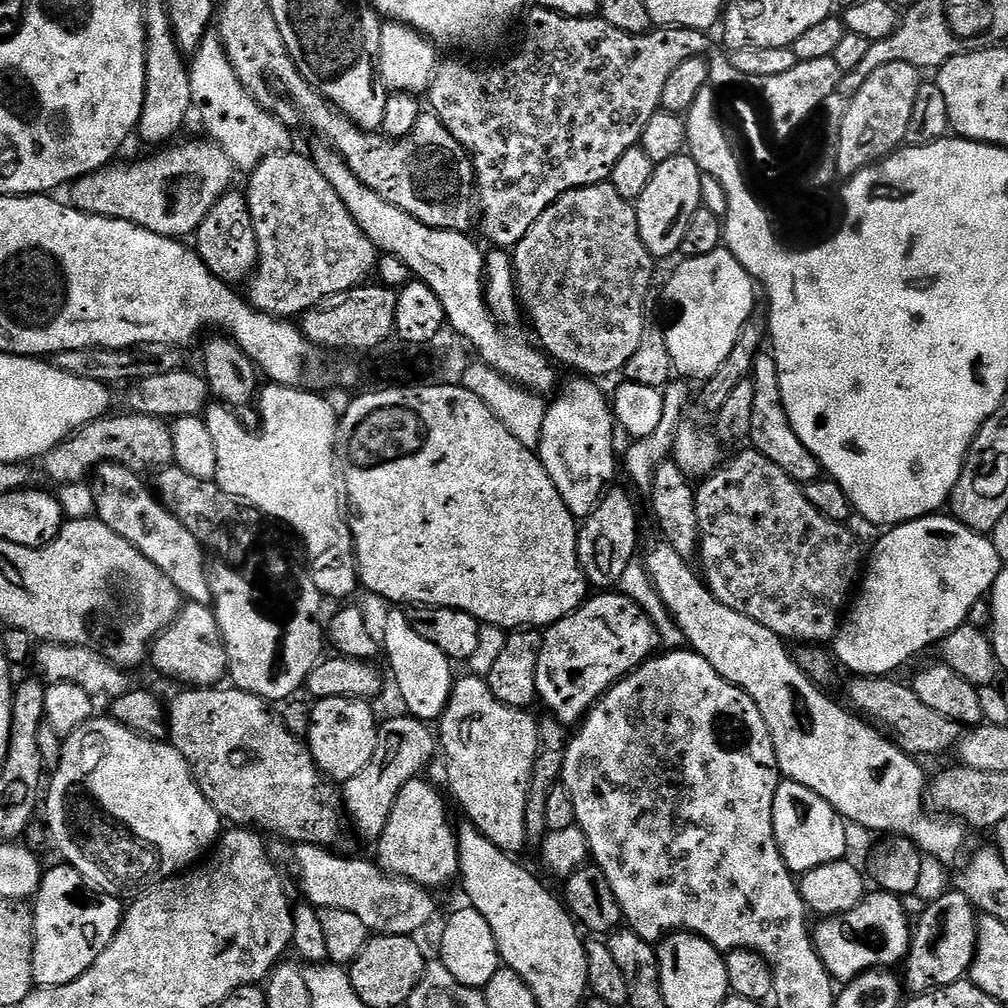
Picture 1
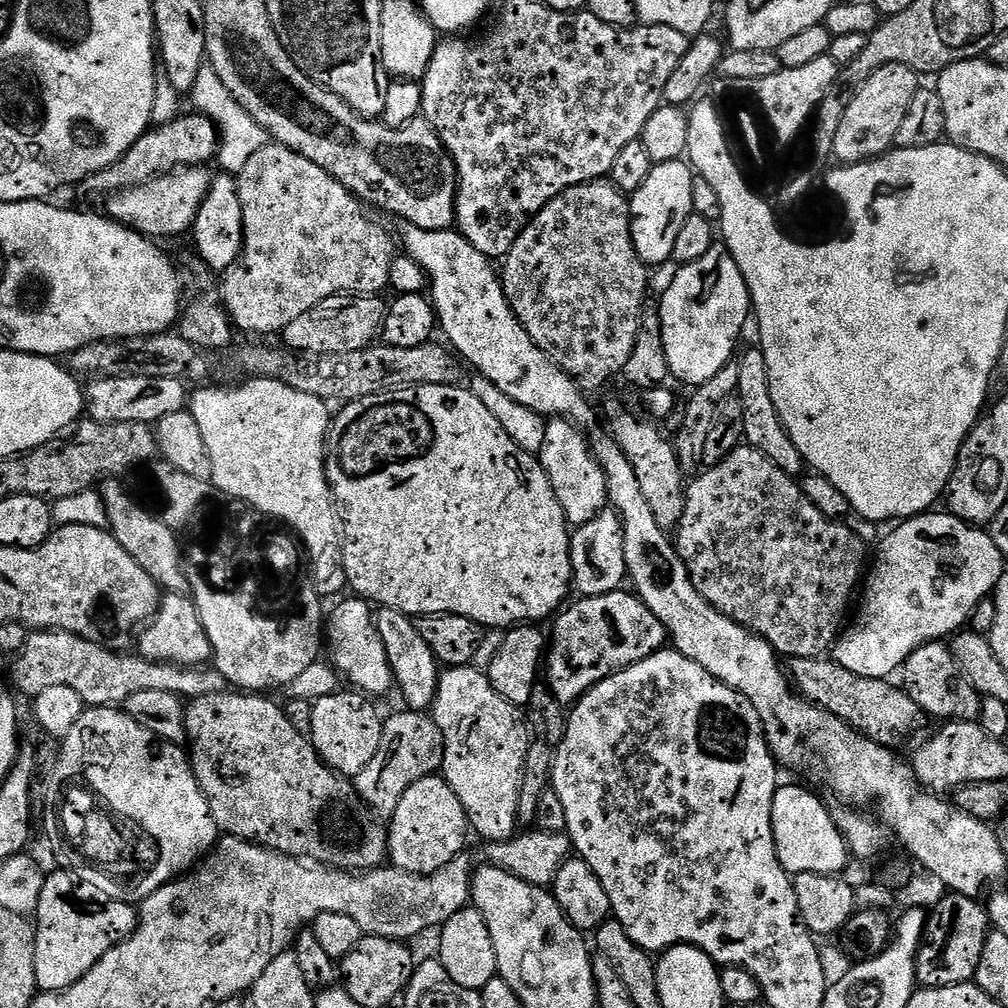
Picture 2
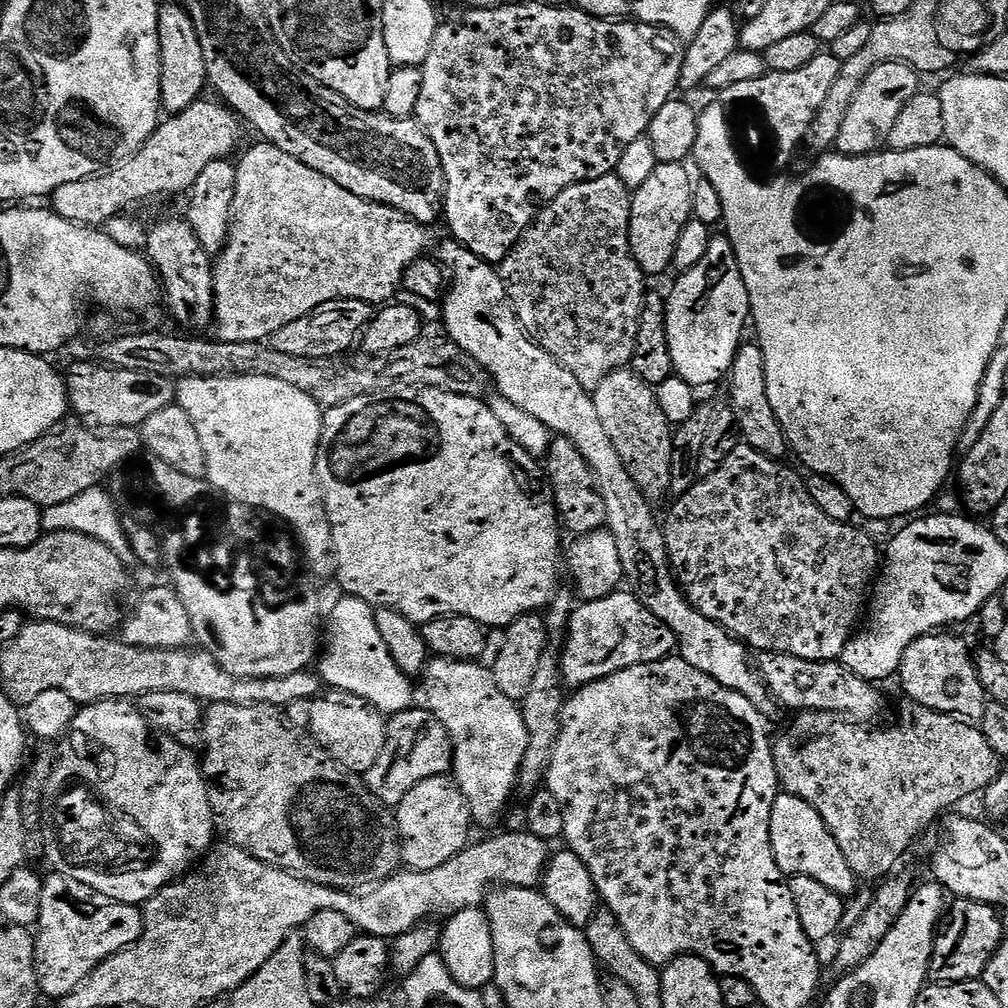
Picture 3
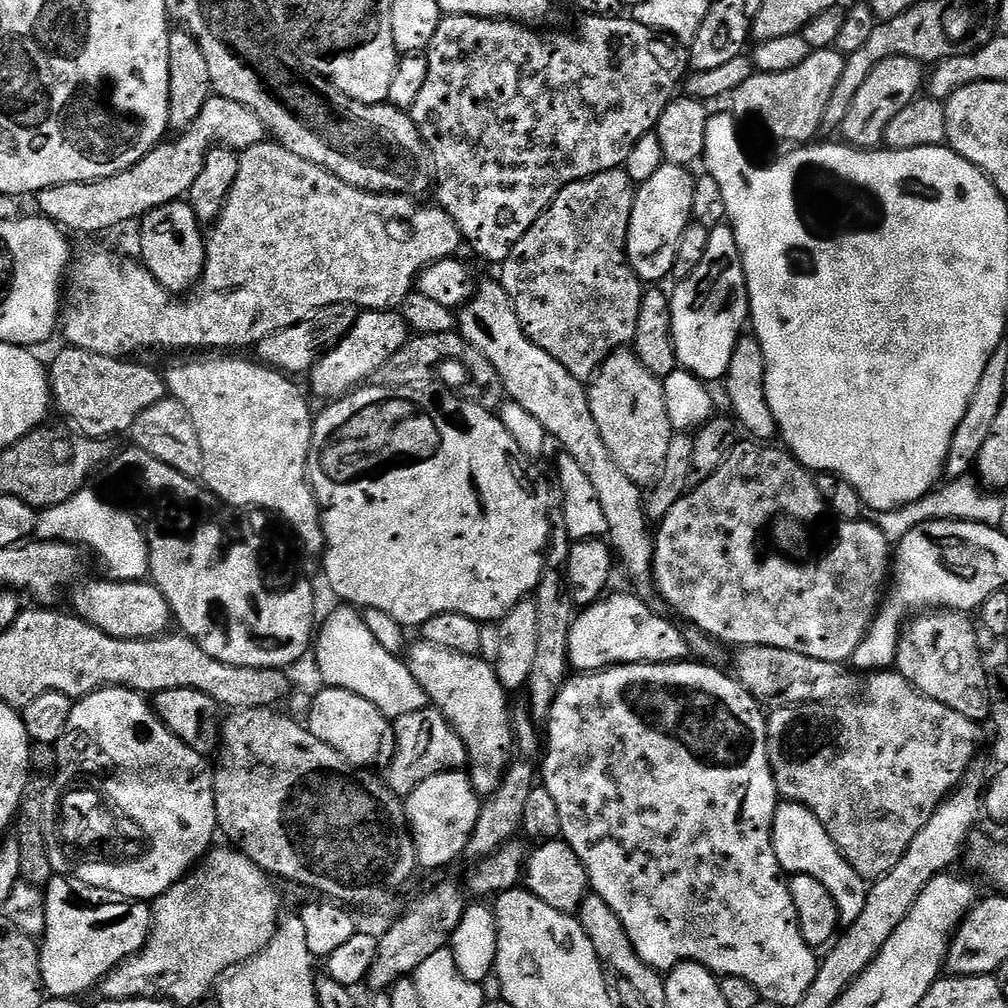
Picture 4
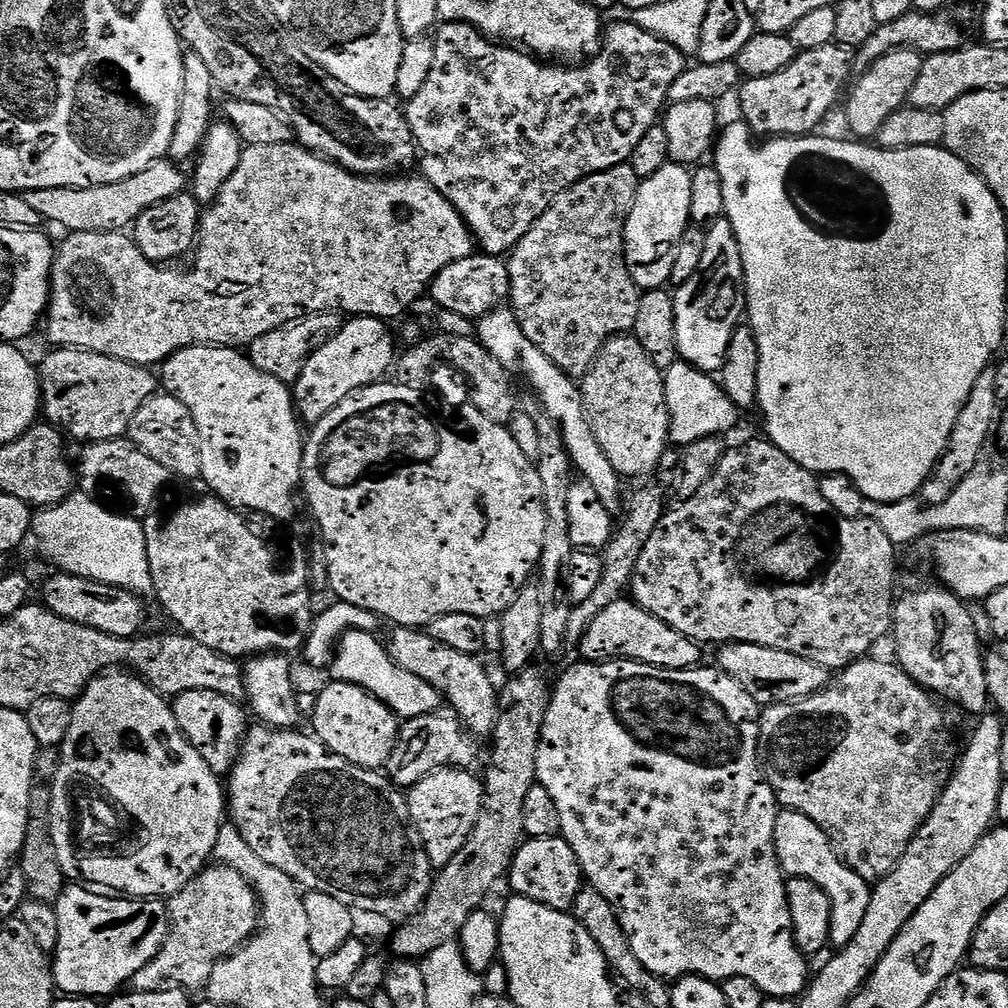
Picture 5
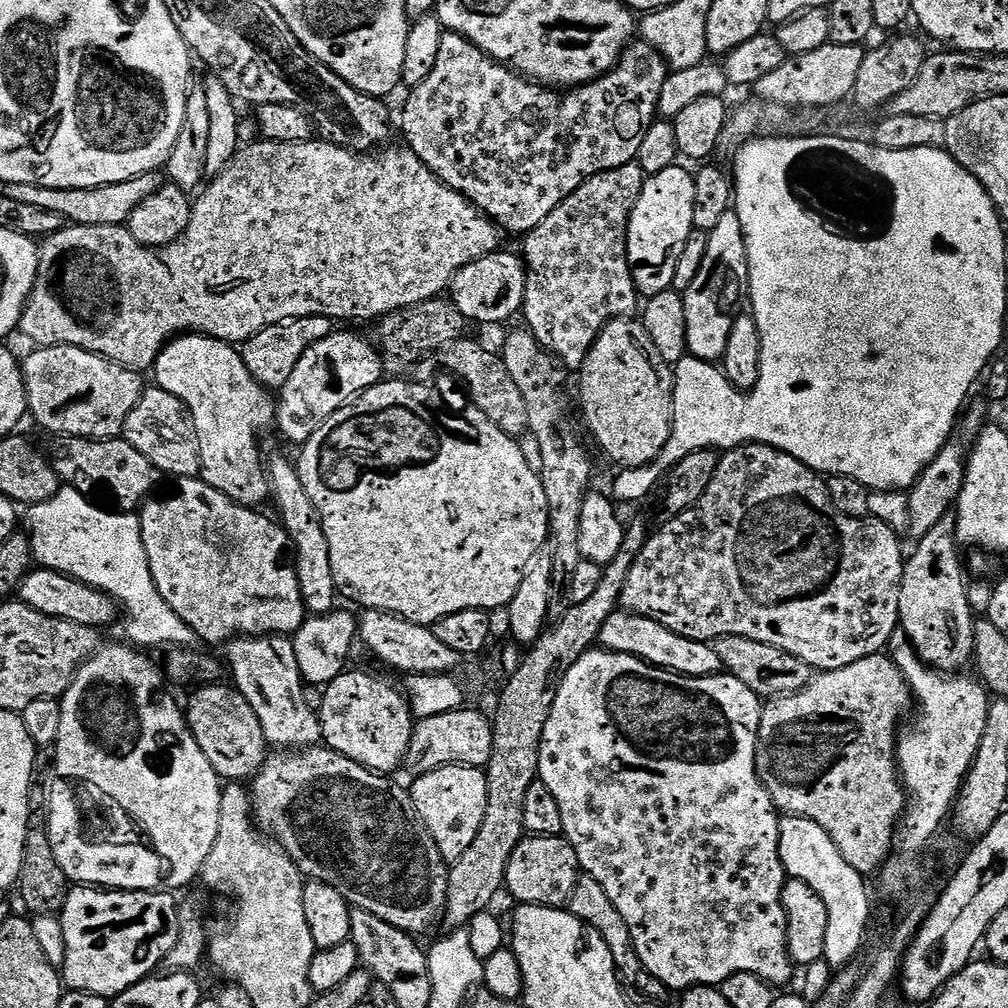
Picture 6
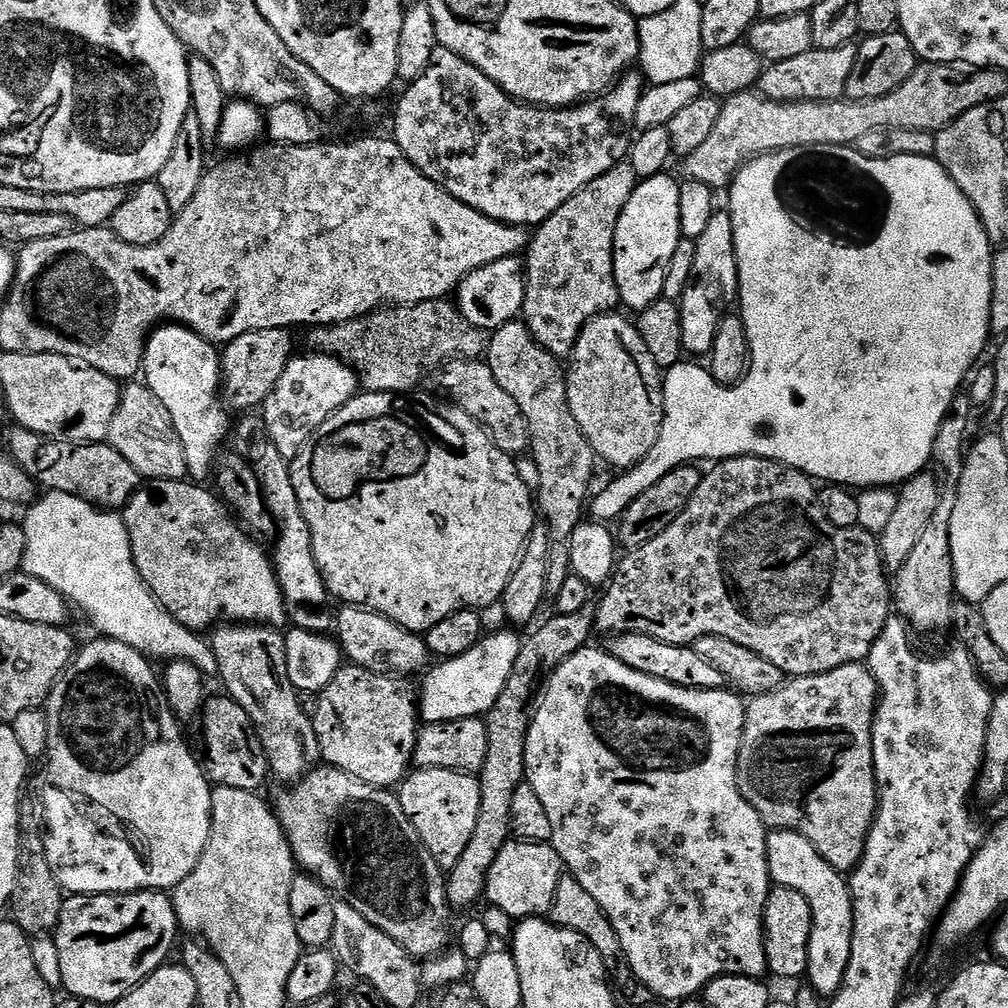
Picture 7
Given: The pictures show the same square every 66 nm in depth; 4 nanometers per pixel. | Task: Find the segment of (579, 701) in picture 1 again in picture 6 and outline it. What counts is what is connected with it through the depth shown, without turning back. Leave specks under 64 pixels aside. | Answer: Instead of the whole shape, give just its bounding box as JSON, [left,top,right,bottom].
[598,610,721,676]

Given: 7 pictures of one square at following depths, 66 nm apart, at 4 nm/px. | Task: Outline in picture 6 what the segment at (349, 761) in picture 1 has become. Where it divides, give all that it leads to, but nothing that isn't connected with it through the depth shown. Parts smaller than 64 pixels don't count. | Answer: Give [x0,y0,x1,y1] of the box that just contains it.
[318,670,414,774]

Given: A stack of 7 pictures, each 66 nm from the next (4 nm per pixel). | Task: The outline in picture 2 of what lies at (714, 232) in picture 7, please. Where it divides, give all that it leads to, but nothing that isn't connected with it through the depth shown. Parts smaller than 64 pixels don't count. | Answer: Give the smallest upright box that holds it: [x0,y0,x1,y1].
[660,242,753,388]

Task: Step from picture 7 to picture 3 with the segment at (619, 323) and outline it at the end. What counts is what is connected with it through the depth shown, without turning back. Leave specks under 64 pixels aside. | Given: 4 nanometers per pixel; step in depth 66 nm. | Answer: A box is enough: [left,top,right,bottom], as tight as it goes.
[592,370,673,502]

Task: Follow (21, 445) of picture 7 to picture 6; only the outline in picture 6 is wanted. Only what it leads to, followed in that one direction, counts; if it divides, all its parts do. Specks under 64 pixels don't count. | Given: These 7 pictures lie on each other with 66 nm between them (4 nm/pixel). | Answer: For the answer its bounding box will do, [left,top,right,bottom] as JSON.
[54,436,162,514]

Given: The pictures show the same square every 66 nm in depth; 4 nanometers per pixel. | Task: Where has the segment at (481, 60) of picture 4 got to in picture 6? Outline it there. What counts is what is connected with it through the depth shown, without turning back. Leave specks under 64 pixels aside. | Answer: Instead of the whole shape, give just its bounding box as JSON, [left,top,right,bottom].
[404,31,669,234]

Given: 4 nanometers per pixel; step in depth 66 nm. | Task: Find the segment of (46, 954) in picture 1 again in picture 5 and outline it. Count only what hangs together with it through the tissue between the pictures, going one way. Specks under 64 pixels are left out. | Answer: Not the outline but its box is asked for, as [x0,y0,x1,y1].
[52,883,168,998]

